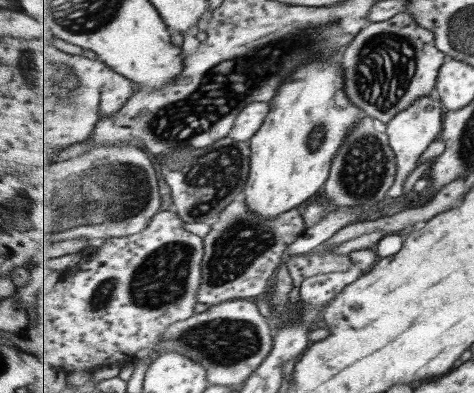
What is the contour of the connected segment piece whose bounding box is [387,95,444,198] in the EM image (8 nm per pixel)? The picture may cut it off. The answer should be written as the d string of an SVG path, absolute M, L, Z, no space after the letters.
M423 95L421 99L413 103L413 106L401 111L393 120L388 122L388 135L390 144L397 155L397 180L388 192L389 198L397 198L403 193L404 180L417 167L419 156L429 148L431 142L440 138L444 130L443 108L441 108L441 99L433 98L430 95Z

